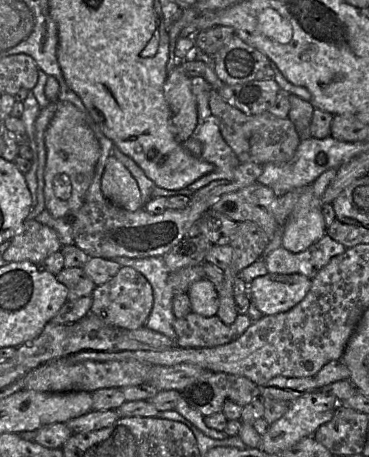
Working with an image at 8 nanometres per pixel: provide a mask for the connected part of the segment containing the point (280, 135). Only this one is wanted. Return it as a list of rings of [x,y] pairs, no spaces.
[[[214,89],[210,92],[209,107],[212,115],[219,122],[222,137],[234,151],[240,163],[285,164],[294,157],[301,138],[288,117],[279,118],[269,111],[259,115],[245,115],[229,105]]]

